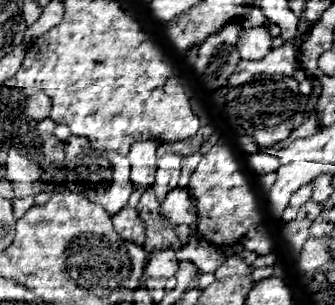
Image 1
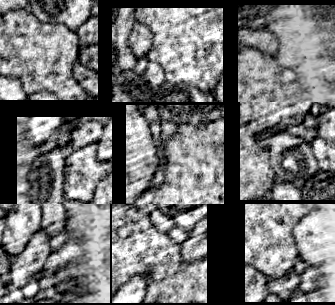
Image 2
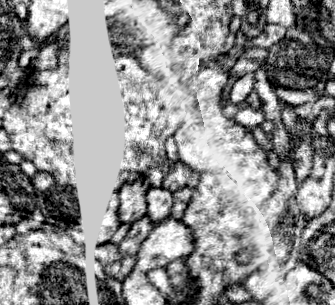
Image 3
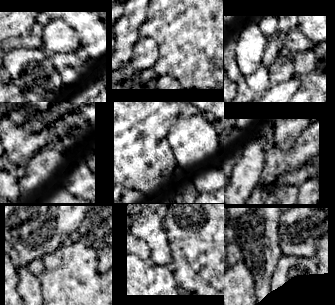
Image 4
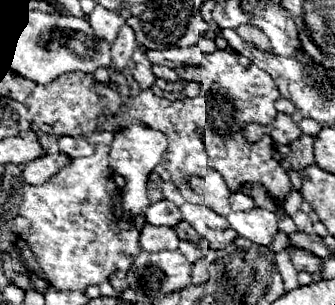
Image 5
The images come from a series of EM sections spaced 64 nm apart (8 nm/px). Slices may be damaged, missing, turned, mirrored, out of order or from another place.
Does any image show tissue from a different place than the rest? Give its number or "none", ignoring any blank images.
none

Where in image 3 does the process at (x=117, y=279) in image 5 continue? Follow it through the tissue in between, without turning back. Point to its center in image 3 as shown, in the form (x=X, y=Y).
(x=44, y=179)

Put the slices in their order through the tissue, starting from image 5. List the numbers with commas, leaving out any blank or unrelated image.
5, 3, 1, 4, 2

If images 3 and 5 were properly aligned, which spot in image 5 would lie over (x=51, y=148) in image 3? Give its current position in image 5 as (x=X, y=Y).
(x=96, y=257)

